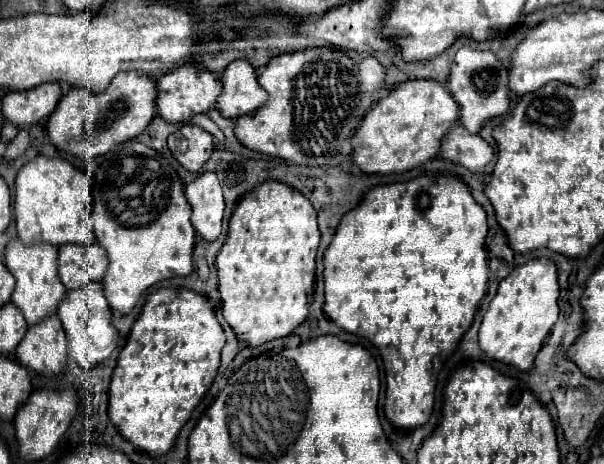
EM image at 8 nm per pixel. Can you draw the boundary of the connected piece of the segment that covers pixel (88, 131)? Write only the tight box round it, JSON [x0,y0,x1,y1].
[46,73,156,159]

